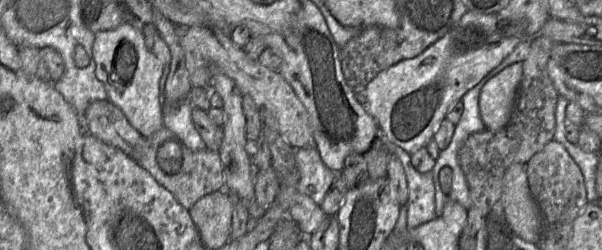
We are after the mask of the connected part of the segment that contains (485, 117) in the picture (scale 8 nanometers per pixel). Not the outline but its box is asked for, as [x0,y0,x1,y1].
[479,62,523,129]

